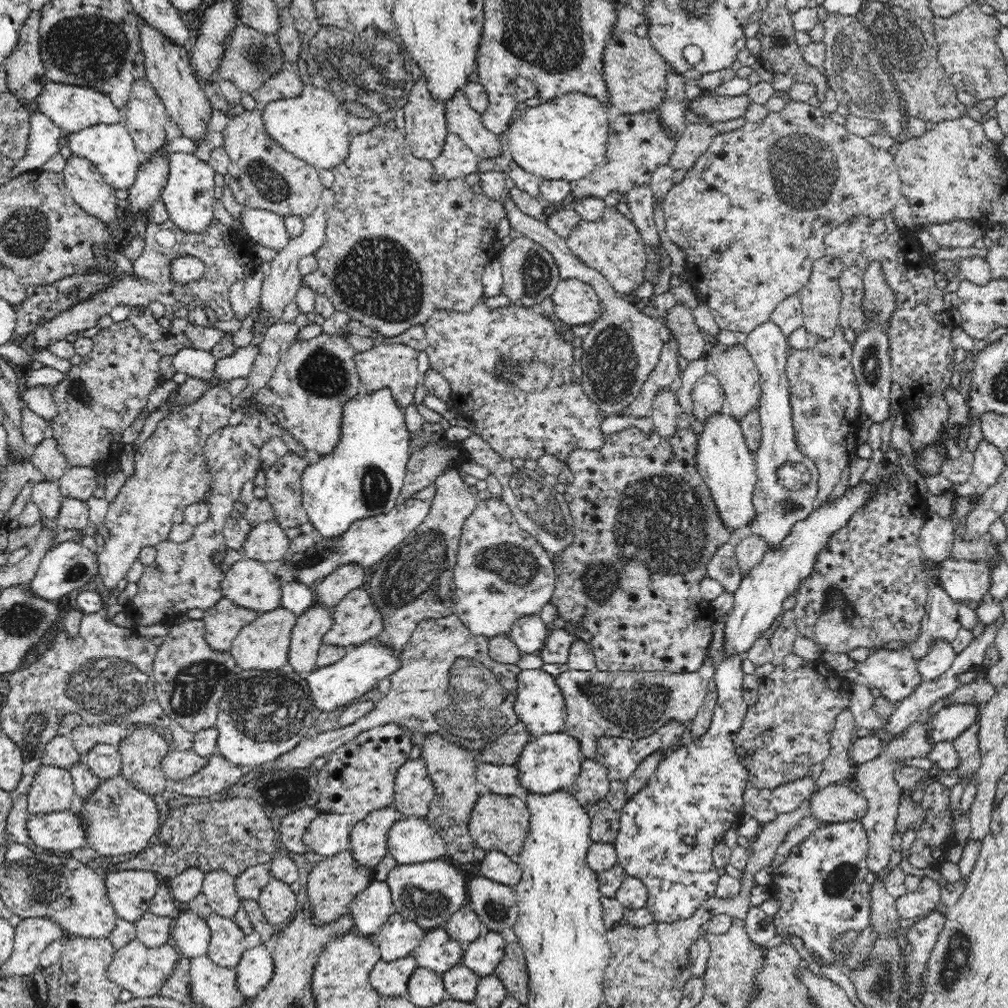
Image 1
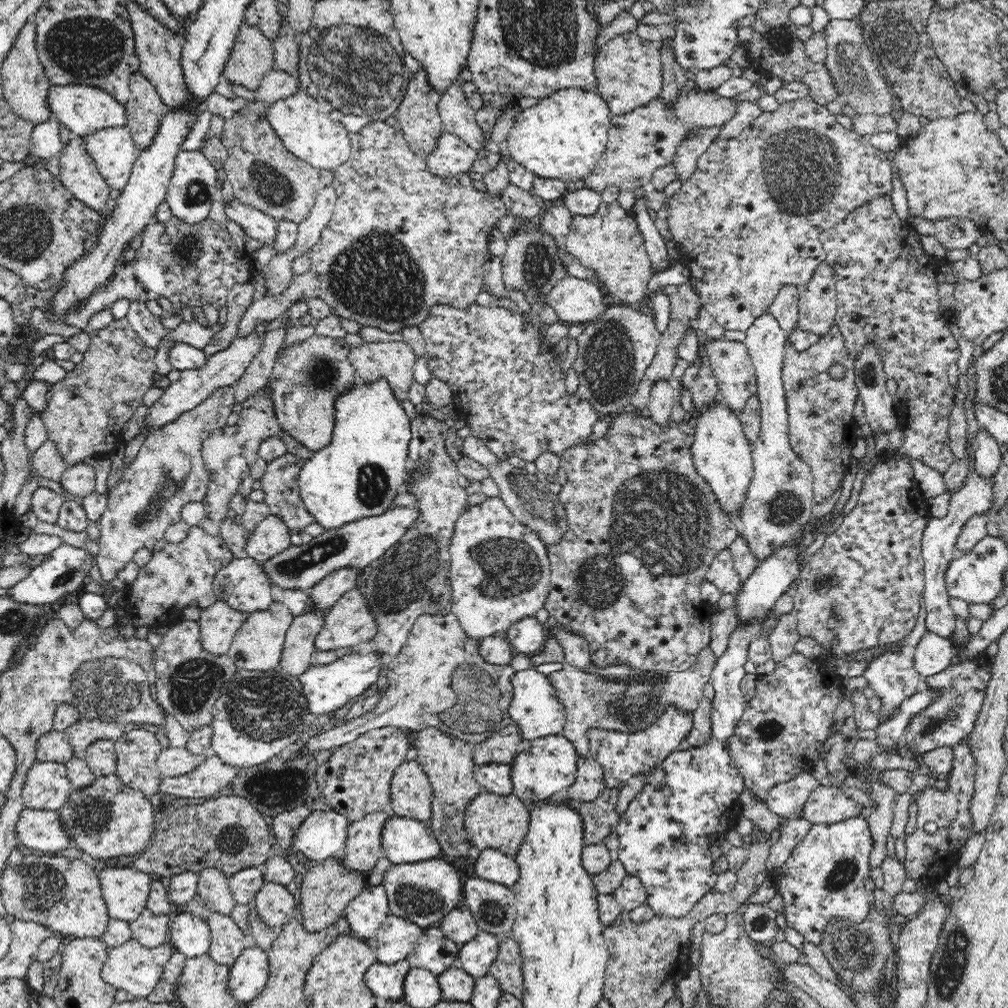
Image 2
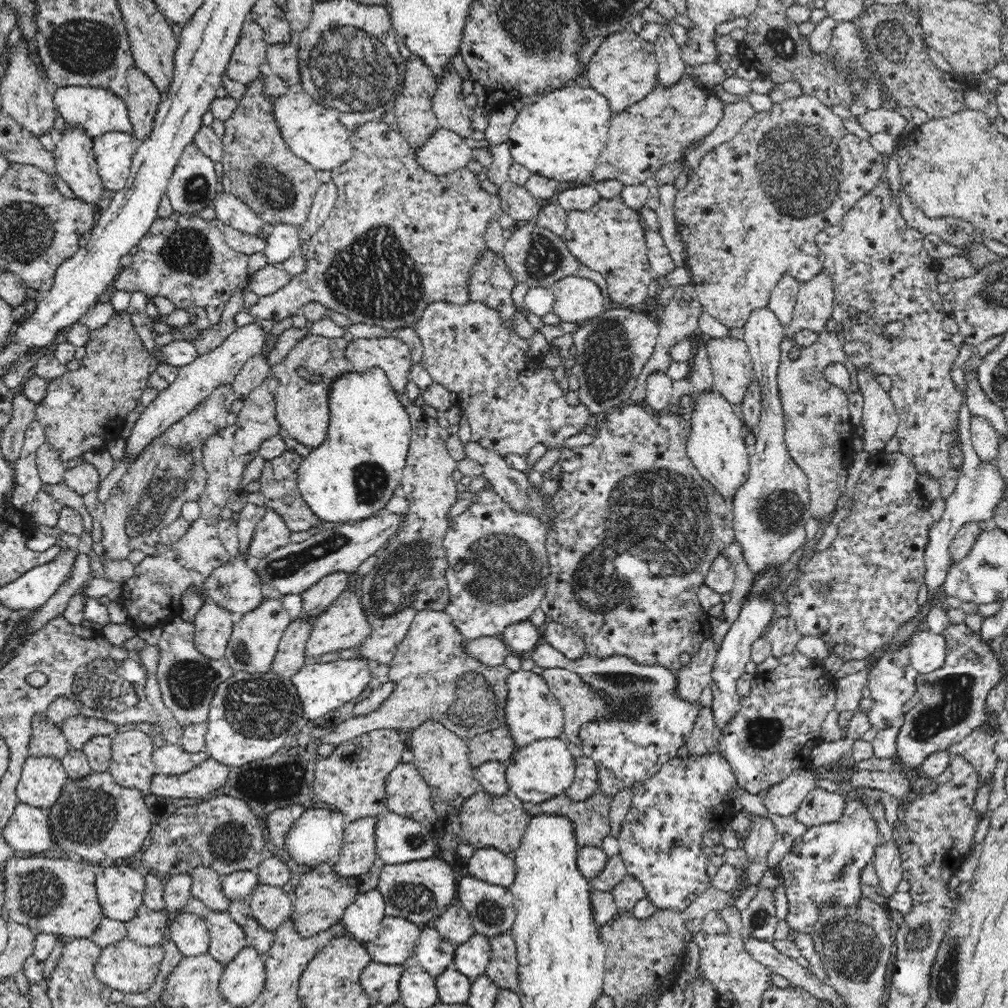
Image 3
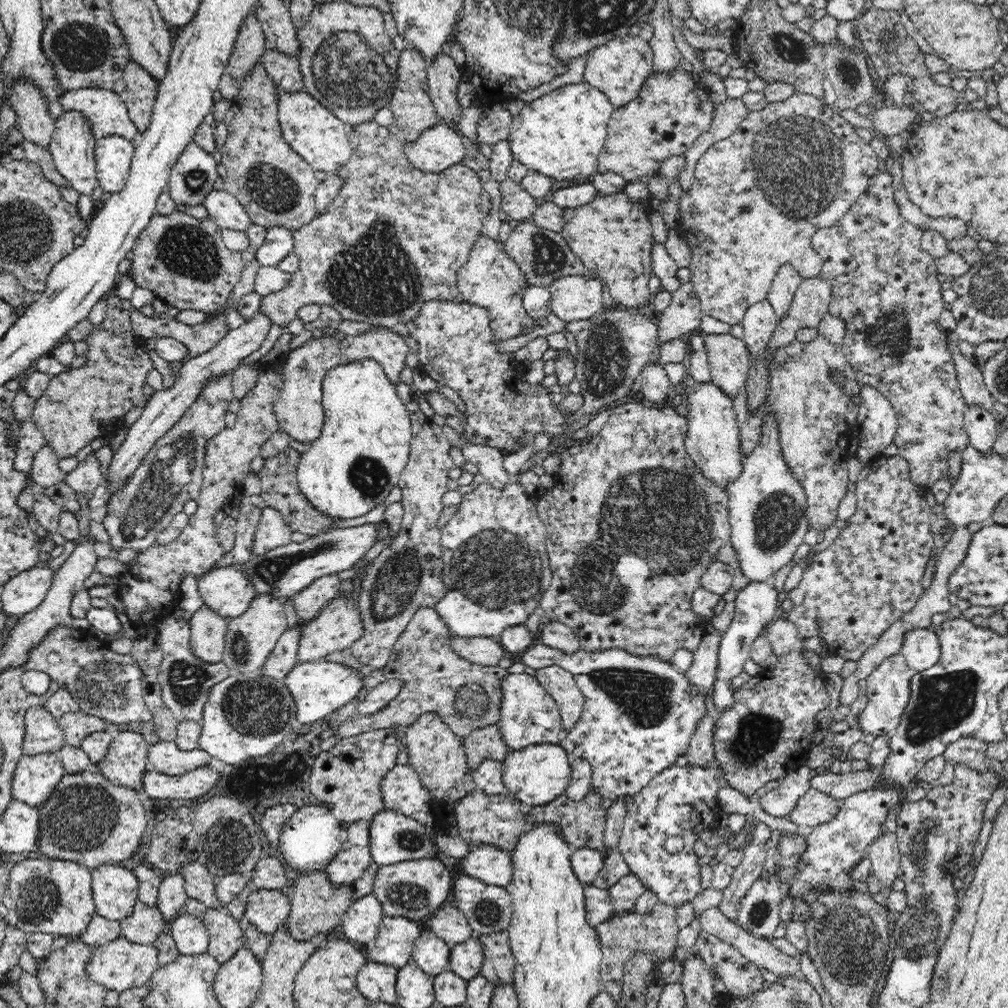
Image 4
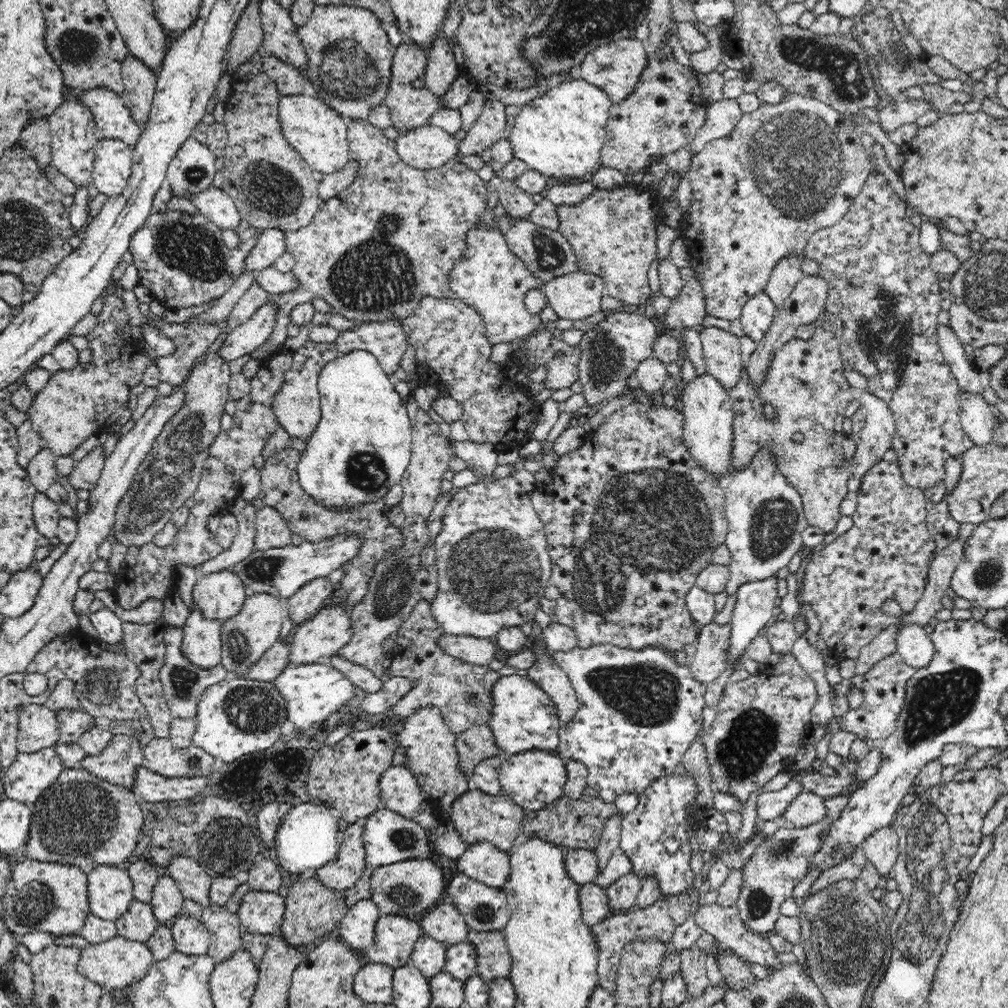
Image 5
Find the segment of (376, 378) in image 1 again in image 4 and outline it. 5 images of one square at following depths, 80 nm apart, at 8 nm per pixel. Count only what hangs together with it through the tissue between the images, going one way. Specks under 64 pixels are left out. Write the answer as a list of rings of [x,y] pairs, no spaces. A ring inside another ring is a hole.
[[[375,327],[373,331],[360,336],[348,335],[341,340],[341,353],[347,362],[372,359],[382,365],[386,376],[398,386],[400,373],[407,367],[409,346],[394,333],[395,329]]]

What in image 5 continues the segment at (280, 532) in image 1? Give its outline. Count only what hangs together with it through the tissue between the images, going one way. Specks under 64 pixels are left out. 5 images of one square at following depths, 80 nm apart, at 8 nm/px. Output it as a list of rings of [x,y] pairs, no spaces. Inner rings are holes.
[[[264,505],[257,511],[255,550],[285,547],[291,543],[293,532],[284,517],[274,508]]]

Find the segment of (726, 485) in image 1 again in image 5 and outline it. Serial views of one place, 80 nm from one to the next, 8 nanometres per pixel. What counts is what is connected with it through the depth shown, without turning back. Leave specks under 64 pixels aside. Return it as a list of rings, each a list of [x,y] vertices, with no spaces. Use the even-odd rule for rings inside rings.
[[[706,374],[689,382],[682,394],[685,418],[683,441],[698,466],[716,478],[734,472],[731,462],[734,411],[727,391],[718,379]]]

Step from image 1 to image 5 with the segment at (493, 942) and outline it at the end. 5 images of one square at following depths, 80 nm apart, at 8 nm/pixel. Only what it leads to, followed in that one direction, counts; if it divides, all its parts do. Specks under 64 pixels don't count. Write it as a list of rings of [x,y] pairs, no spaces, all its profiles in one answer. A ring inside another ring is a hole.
[[[470,941],[454,943],[446,949],[444,970],[465,982],[470,976],[477,974],[477,958],[478,953]]]

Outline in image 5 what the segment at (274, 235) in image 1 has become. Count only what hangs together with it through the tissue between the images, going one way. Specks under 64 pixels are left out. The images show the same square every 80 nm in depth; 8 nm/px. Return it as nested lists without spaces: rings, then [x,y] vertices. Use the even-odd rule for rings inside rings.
[[[211,187],[206,192],[190,195],[189,198],[207,220],[222,230],[236,230],[244,224],[238,206],[220,188]]]

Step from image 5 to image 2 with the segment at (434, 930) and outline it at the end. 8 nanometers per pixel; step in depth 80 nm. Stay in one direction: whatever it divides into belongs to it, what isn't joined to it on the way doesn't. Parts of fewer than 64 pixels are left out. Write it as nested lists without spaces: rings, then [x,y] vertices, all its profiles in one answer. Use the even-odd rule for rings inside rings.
[[[463,904],[456,907],[456,910],[452,910],[446,918],[442,919],[438,927],[459,946],[470,942],[480,932],[480,927],[472,912]]]

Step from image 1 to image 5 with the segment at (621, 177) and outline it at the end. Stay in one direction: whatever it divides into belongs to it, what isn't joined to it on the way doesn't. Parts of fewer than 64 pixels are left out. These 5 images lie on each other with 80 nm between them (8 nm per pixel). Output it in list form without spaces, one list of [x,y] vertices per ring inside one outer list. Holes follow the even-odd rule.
[[[650,59],[640,75],[634,92],[626,100],[611,106],[607,120],[606,144],[601,151],[601,166],[616,169],[625,176],[647,173],[654,162],[661,161],[672,152],[688,148],[705,123],[708,105],[692,68],[682,66],[676,59]]]

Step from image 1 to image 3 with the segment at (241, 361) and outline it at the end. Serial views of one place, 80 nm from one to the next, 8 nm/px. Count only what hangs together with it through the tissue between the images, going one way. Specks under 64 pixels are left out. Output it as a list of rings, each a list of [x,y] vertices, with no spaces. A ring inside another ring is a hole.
[[[249,323],[238,327],[226,340],[210,352],[200,355],[194,362],[179,369],[178,375],[168,388],[159,391],[158,396],[144,409],[140,418],[134,425],[134,432],[126,445],[126,454],[130,458],[136,458],[150,442],[161,436],[172,424],[196,408],[207,396],[212,394],[222,385],[231,385],[235,376],[240,372],[243,364],[246,364],[254,355],[262,352],[262,346],[266,342],[266,332],[256,325]]]

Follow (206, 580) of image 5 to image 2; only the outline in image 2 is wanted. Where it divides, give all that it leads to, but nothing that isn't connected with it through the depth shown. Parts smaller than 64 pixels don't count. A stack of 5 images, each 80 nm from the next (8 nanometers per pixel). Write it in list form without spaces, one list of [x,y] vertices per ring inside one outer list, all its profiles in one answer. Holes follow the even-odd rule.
[[[250,556],[232,559],[216,573],[213,582],[219,599],[246,613],[265,611],[272,604],[272,585],[260,563]]]

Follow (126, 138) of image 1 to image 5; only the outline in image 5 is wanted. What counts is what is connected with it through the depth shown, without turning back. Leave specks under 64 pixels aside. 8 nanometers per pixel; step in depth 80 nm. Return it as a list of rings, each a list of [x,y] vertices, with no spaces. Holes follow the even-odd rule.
[[[103,139],[95,148],[92,183],[108,197],[122,194],[128,185],[133,149],[117,139]]]

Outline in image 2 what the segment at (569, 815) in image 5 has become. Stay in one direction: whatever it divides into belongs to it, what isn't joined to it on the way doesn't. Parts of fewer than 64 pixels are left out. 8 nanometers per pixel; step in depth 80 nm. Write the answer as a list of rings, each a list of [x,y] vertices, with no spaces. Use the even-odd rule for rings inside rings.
[[[618,787],[606,789],[604,795],[592,802],[568,800],[569,805],[581,814],[586,845],[603,844],[605,838],[616,832],[621,818],[617,811],[620,791]]]

